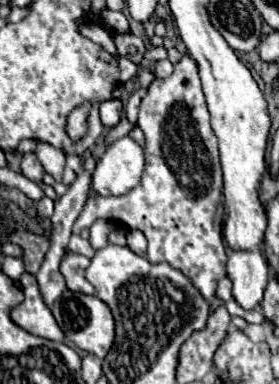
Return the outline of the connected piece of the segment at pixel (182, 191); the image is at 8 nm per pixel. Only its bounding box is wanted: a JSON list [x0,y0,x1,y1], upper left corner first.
[73,54,227,300]

